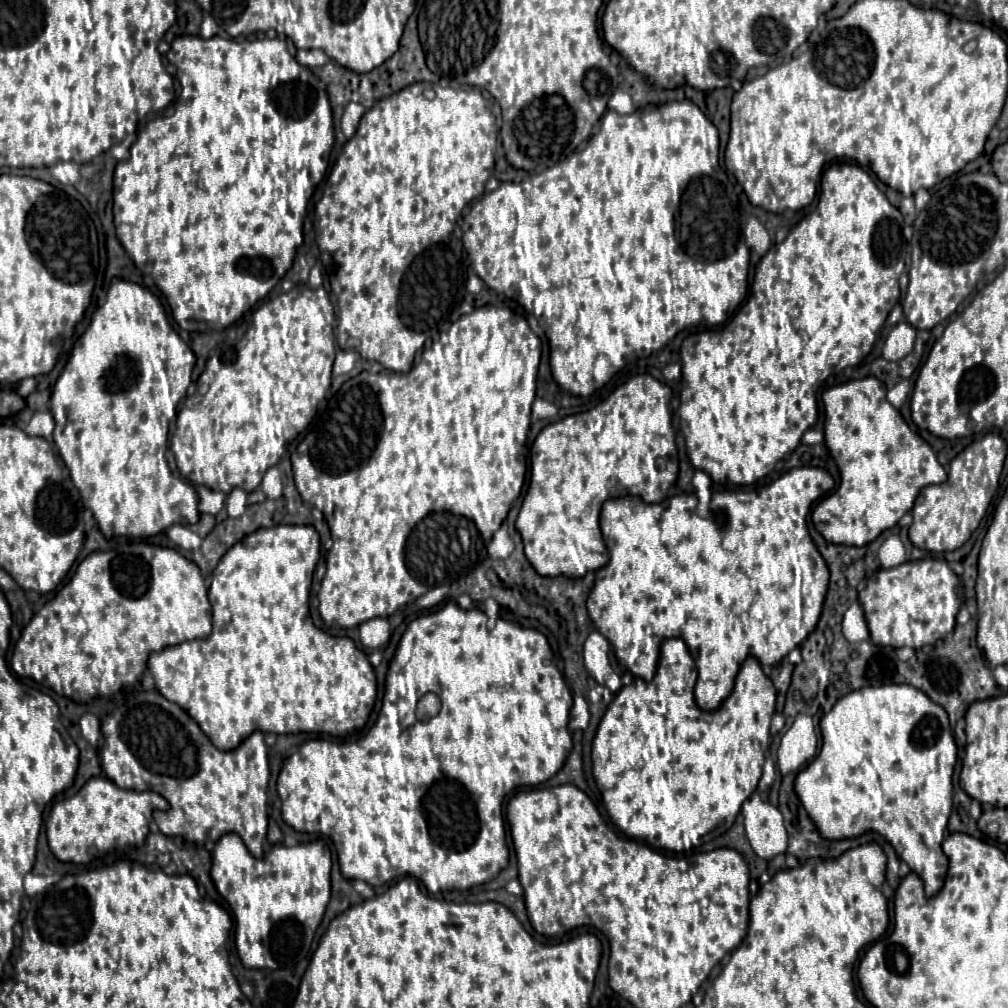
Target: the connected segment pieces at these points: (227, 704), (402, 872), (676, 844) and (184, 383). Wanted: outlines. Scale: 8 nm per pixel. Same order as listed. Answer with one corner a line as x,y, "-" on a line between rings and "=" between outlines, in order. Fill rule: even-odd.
279,524
273,528
259,528
251,534
247,534
243,540
239,540
235,546
231,546
225,556
219,560
217,568
211,574
211,586
209,586
209,600
213,606
213,632
209,638
201,642
181,642
169,648
163,648
161,652
153,652
147,660
147,668
153,674
157,690
167,698
185,708
197,724
201,724
201,730
217,748
229,750
235,748
249,732
261,730
261,732
273,732
273,734
289,734
289,732
317,732
317,734
329,734
329,736
347,736
349,732
363,730
367,724
367,718
373,710
375,696
377,696
377,682
373,666
369,664
365,652
361,652
355,642
347,636
329,636
323,630
315,628
311,616
309,616
309,588
315,564
319,560
319,534
313,526
297,526
297,524
=
447,602
441,610
419,616
413,620
407,630
403,632
399,646
395,650
393,660
389,662
387,668
387,682
385,682
385,696
383,696
383,706
381,712
371,726
371,730
355,740
355,742
335,742
335,740
325,740
325,738
313,738
307,740
299,746
295,754
291,754
279,772
277,778
277,792
281,798
281,814
283,820
293,826
299,832
319,832
325,834
333,840
335,850
339,854
339,866
341,874
345,878
357,878
363,880
371,886
383,886
389,880
403,878
403,876
415,876
419,878
429,892
447,892
447,890
467,890
471,886
483,884
493,880
499,870
503,870
509,862
509,852
505,844
505,824
503,824
503,800
511,792
523,788
523,786
537,786
545,780
549,780
557,770
563,766
567,754
571,752
571,732
567,728
569,720
569,710
573,706
573,696
569,686
565,684
555,660
553,652
549,648
547,638
533,628
521,628
513,622
507,620
497,620
493,628
487,626
489,618
483,610
471,608
463,610
455,602
-
427,692
435,692
441,700
441,710
437,716
429,720
417,720
415,716
415,706
419,698
=
681,638
663,640
661,642
661,652
659,652
659,664
657,664
655,678
651,682
645,682
645,680
637,678
629,686
623,686
615,694
613,702
609,704
605,716
599,722
595,738
593,738
593,776
595,776
595,782
597,782
599,790
601,790
601,796
603,796
603,802
607,806
607,812
609,812
611,820
629,838
641,840
641,842
657,848
657,850
671,850
671,852
683,853
702,845
703,838
710,832
713,832
715,828
719,828
719,826
731,826
735,822
735,816
741,810
741,804
757,788
757,782
759,782
761,770
763,770
763,762
765,762
765,752
769,748
769,726
771,726
771,716
775,712
775,688
773,688
773,682
769,680
769,676
765,676
759,660
755,656
747,656
747,660
741,664
741,670
739,670
739,674
735,678
735,688
733,688
731,696
717,710
705,712
705,710
701,710
695,704
694,686
697,677
698,672
695,662
693,662
693,658
691,658
685,642
=
113,278
103,306
93,312
91,324
73,344
71,356
51,394
55,446
69,468
85,508
93,512
107,538
147,538
167,530
171,524
195,524
199,520
195,488
173,475
165,458
169,422
187,394
193,366
195,354
191,348
171,326
167,332
167,316
159,298
135,282

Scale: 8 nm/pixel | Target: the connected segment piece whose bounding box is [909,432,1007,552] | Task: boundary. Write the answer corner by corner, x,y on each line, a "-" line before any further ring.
985,434
979,440
971,442
963,452
959,452
949,466
949,476
943,484
925,486
913,508
913,524
909,526
909,540
929,552
947,552
963,546
973,530
979,526
985,516
991,498
997,492
999,476
1005,460
1005,440
999,434

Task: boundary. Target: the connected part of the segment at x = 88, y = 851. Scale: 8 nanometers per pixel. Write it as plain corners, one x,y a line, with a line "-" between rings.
89,778
85,786
51,806
47,816
47,840
51,852
63,862
89,864
105,858
115,848
141,846
149,834
149,820
153,810
167,810
169,802
151,790
135,792
115,786
109,778

